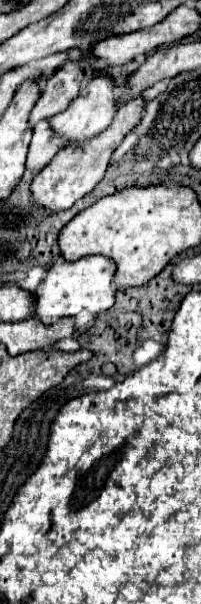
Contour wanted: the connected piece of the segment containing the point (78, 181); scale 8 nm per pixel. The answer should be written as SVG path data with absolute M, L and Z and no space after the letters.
M132 99L130 103L122 105L116 111L116 117L112 119L112 125L96 135L96 139L88 141L84 147L72 149L72 147L64 147L56 153L56 157L34 177L32 185L30 185L30 193L32 193L32 203L40 205L46 213L58 213L58 211L66 211L70 209L78 199L82 199L84 195L92 193L92 189L100 183L100 179L104 177L104 171L108 167L110 155L114 153L114 149L122 143L122 139L138 125L138 121L142 119L142 111L144 111L144 101L142 99Z

